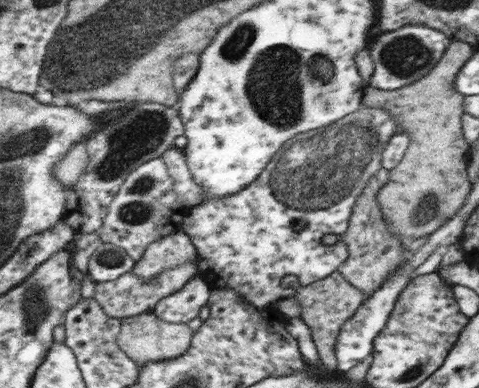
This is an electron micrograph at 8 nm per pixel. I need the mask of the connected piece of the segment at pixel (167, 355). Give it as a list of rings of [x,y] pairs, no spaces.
[[[149,311],[146,314],[123,319],[122,330],[118,340],[120,346],[139,364],[147,366],[153,361],[165,361],[180,358],[191,347],[194,331],[185,323],[165,321],[156,313]]]

